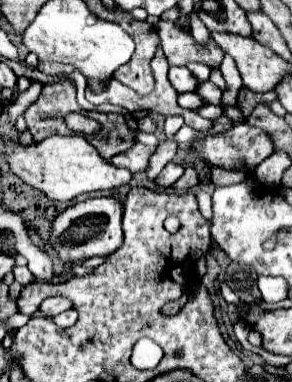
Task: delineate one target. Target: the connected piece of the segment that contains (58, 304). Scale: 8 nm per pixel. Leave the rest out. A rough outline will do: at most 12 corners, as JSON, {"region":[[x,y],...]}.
{"region":[[45,298],[39,312],[47,318],[57,316],[71,302],[67,298]]}

